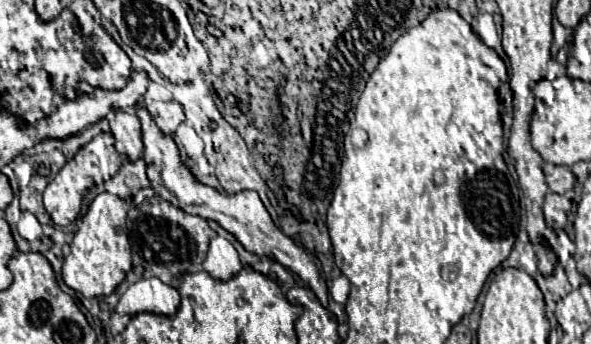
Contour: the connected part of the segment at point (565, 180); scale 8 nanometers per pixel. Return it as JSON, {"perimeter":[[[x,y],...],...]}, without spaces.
{"perimeter":[[[543,164],[543,172],[547,178],[547,186],[551,192],[557,194],[567,194],[569,190],[573,190],[575,184],[575,176],[571,174],[571,170],[567,166],[557,166],[557,164]]]}

